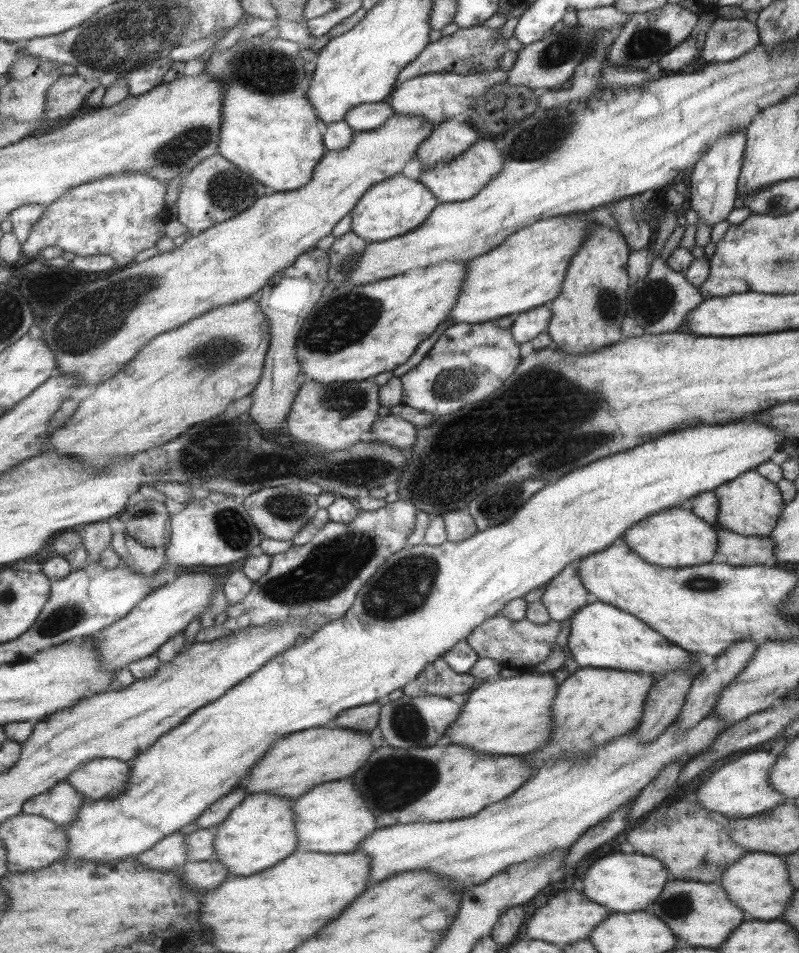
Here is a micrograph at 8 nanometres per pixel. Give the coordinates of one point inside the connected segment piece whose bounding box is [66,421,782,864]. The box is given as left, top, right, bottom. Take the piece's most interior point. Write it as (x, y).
(427, 599)

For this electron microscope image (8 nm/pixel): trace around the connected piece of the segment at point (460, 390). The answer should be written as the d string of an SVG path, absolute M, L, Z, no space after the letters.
M498 320L480 322L480 324L455 324L438 341L434 350L422 361L420 366L406 373L404 381L404 403L418 408L419 411L435 414L438 417L456 413L474 402L482 402L488 396L496 394L508 378L522 364L522 350L512 328L502 328Z

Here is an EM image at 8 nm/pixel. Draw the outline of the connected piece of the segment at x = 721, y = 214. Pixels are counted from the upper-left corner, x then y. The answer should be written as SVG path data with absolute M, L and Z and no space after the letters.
M746 127L730 131L728 135L714 142L694 166L690 180L690 208L698 212L698 220L713 227L717 222L727 220L727 216L737 206L738 178L744 164L746 151Z

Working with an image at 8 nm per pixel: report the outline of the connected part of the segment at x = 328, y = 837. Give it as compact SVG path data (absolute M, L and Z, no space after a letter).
M336 780L314 787L304 798L296 800L296 822L300 832L300 851L326 854L350 854L360 850L362 843L380 828L378 816L362 798L354 780Z

